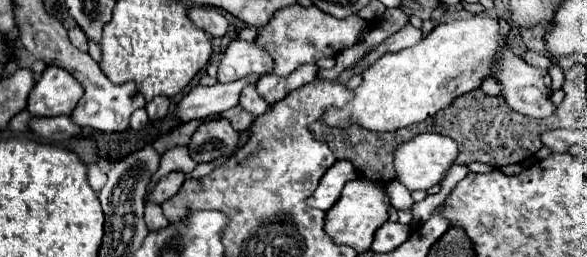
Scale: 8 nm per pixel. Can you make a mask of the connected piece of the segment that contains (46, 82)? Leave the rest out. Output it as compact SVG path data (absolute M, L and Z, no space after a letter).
M47 66L41 80L33 86L27 110L33 116L71 114L83 96L83 86L59 66Z

